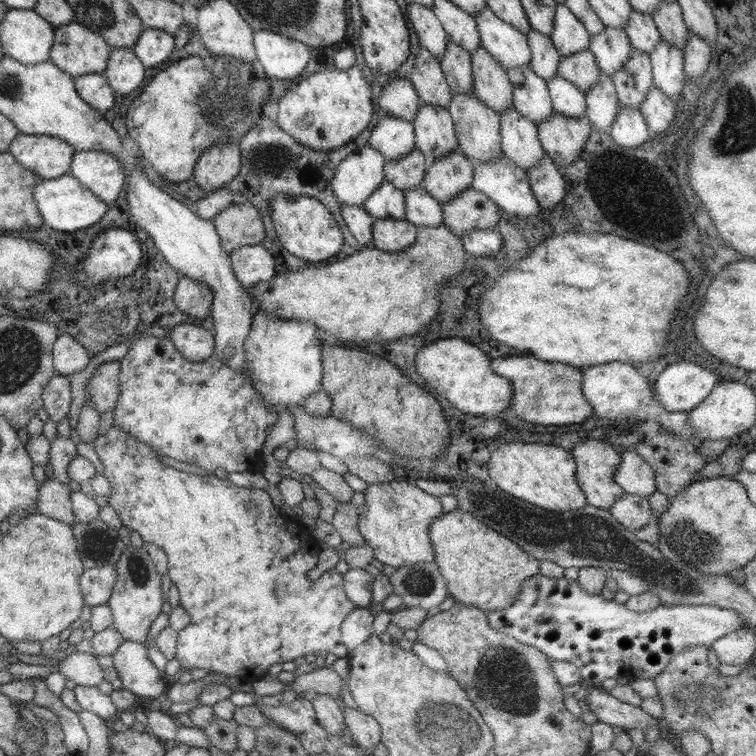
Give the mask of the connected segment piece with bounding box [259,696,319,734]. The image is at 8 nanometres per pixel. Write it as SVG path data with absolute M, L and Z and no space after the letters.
M299 696L282 706L260 705L259 708L266 718L274 720L281 728L286 728L286 731L291 733L308 732L319 724L312 701L304 697Z

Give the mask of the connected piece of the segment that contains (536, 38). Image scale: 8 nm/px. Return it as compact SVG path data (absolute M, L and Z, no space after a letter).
M532 29L528 33L527 40L532 52L532 60L529 65L538 76L548 82L548 79L552 79L554 75L558 74L562 57L553 45L552 39L546 34Z

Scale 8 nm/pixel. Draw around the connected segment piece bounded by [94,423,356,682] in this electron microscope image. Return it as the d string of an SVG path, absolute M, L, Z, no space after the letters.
M113 423L103 426L98 434L98 439L94 442L94 446L104 466L103 475L109 480L111 486L111 494L107 498L108 504L114 507L124 526L138 532L143 542L150 542L162 548L168 557L168 575L178 587L180 604L191 616L190 623L178 632L175 651L175 658L180 660L183 671L191 668L204 668L209 674L226 674L230 679L234 679L234 682L245 681L247 678L256 681L257 678L266 676L266 672L268 672L268 668L272 664L293 661L298 656L305 657L307 654L312 653L325 656L326 653L332 652L338 658L348 657L348 649L344 647L342 642L341 624L348 617L348 614L354 611L356 606L344 593L343 576L335 568L332 568L332 570L323 573L317 580L308 578L308 572L318 564L322 544L316 542L311 529L307 528L297 518L282 514L272 502L272 498L267 491L259 488L255 489L254 487L240 487L222 474L201 476L198 473L184 472L167 466L160 461L162 456L152 450L150 446L139 442L136 438L133 438L132 434L124 432L122 428L118 428Z

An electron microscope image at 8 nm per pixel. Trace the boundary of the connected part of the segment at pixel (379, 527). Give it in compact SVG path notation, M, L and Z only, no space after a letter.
M396 479L369 484L364 494L366 503L359 507L358 528L366 544L373 548L375 558L396 569L434 561L435 550L428 529L444 513L439 497L424 492L414 483Z

